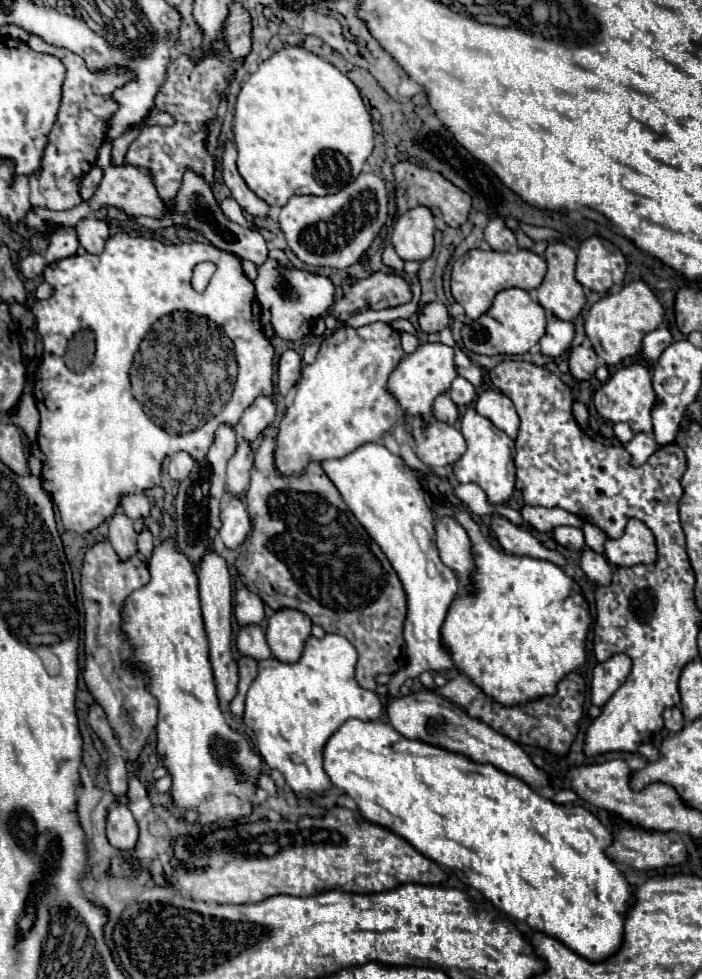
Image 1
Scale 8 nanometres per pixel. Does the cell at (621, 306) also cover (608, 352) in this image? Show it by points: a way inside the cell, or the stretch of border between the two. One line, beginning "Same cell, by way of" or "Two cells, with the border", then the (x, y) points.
Same cell, by way of (605, 343)

